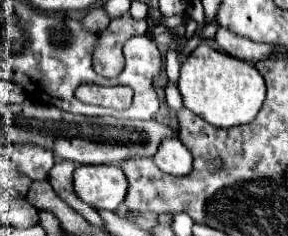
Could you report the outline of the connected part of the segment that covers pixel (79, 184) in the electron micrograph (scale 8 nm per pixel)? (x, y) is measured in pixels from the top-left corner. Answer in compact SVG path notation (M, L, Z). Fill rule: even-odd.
M83 165L73 173L75 193L91 207L115 211L127 193L127 179L117 165Z

